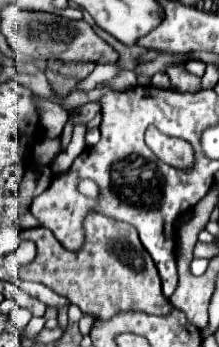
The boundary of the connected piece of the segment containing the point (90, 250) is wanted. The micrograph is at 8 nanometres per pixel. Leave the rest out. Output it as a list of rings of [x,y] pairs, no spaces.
[[[96,213],[88,217],[86,229],[88,241],[84,243],[84,249],[80,249],[80,253],[64,249],[50,229],[24,229],[20,237],[34,241],[38,251],[34,261],[22,267],[22,277],[46,283],[50,289],[70,299],[70,303],[78,305],[84,315],[90,315],[96,321],[108,321],[118,311],[142,311],[148,315],[166,317],[174,307],[162,293],[158,269],[152,257],[144,253],[136,229],[132,229],[132,225],[128,223],[100,217]]]

